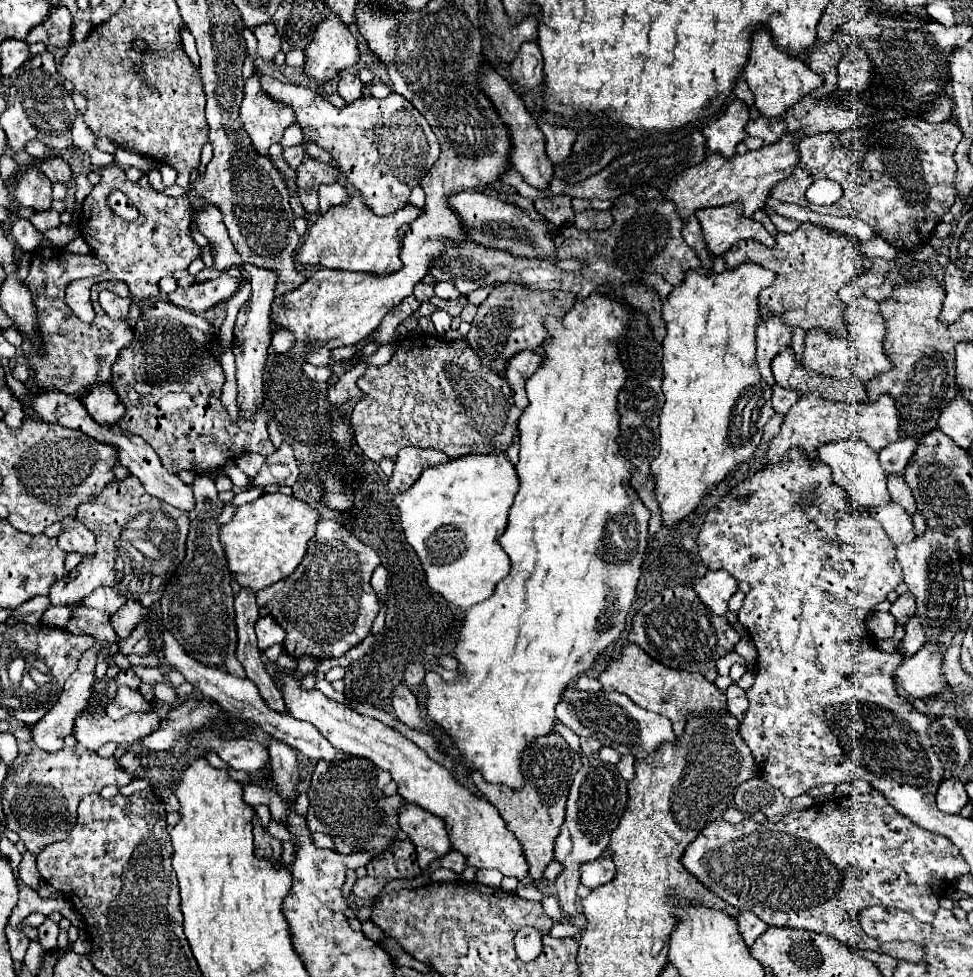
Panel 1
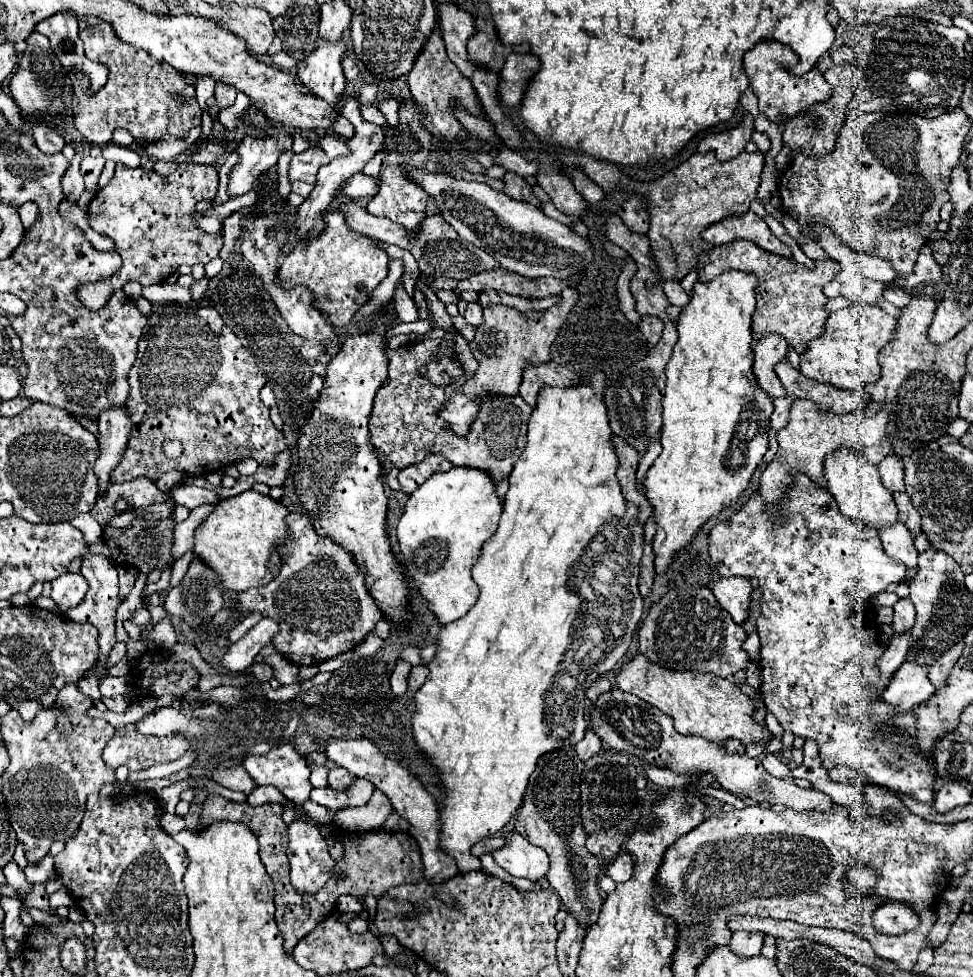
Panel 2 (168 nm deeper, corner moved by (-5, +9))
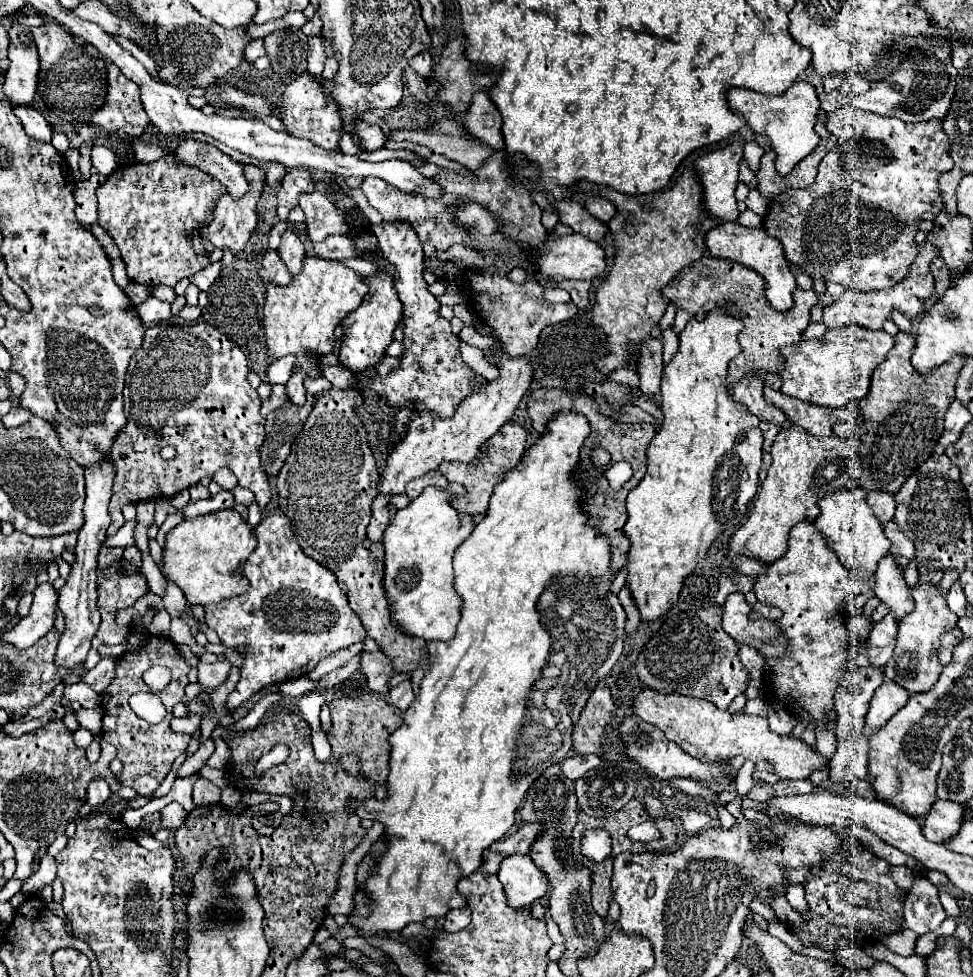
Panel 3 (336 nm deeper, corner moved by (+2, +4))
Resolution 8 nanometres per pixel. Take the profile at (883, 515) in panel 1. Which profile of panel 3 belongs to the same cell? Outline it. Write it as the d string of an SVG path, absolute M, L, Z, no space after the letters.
M892 554L884 556L880 560L876 573L876 585L873 588L875 596L890 606L890 612L902 620L908 612L912 612L914 600L912 590L906 584L904 570L896 564L896 558Z

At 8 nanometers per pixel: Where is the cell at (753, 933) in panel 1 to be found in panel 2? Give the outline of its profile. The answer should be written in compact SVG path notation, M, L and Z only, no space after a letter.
M747 931L733 933L729 943L729 949L741 959L761 955L761 947L763 947L763 937L759 933L747 933Z

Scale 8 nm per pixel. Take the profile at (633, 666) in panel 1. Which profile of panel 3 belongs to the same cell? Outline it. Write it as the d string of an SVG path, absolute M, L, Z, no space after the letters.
M642 688L632 698L632 712L660 728L668 740L676 742L684 752L702 762L732 760L734 756L744 756L752 762L768 760L774 766L774 774L782 780L808 778L814 770L826 768L826 760L818 752L814 752L804 740L770 732L766 718L746 712L732 714L730 710L716 708L710 700L704 698L680 696L678 692L664 694L652 688Z

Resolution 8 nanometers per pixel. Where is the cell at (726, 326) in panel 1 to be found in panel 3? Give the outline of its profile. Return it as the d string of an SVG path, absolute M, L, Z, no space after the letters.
M724 308L708 312L704 320L694 316L678 336L678 352L670 364L664 366L660 386L660 410L664 422L648 446L648 472L636 490L628 494L626 502L628 522L624 532L632 542L628 552L628 584L642 620L656 620L678 600L682 580L698 566L698 560L704 558L708 546L718 534L744 522L748 502L756 494L758 472L762 466L760 420L750 412L744 412L744 408L732 400L732 390L724 386L728 362L740 352L736 336L742 330L742 324L740 318L730 316Z

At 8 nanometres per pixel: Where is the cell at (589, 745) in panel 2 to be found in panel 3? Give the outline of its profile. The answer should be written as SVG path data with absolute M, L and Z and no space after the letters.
M570 754L568 758L562 760L562 774L570 780L576 780L584 776L588 770L596 768L600 762L602 760L596 754Z

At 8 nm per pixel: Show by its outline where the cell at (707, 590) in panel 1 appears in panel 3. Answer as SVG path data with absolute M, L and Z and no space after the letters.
M730 594L722 606L722 626L724 630L738 642L750 644L760 654L766 656L780 656L786 648L784 638L778 634L772 620L750 620L748 610L750 606L744 600L744 594Z

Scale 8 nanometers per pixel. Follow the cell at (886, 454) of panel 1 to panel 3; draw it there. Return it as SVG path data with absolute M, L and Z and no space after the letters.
M868 492L866 502L870 504L872 512L878 516L878 520L884 524L894 518L894 496L888 496L888 492Z

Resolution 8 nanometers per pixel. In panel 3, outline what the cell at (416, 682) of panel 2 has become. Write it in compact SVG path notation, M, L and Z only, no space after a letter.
M410 680L400 682L398 686L390 688L388 698L390 698L390 702L392 702L396 708L406 710L406 708L412 704L412 700L414 700L414 692L412 692L412 686L410 686Z

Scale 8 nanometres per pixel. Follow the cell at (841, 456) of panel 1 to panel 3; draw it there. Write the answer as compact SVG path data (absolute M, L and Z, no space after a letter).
M842 488L840 492L834 492L832 496L820 500L818 508L820 508L820 516L816 518L816 526L826 536L830 548L836 550L838 558L852 570L852 574L856 574L858 568L866 568L868 572L874 572L878 560L884 554L888 554L890 540L884 536L880 520L872 516L866 504L866 490Z

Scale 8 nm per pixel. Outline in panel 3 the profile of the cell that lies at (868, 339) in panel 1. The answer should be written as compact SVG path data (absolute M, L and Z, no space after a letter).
M860 326L830 328L822 338L800 340L780 350L786 364L780 372L784 384L782 392L820 406L848 406L854 400L862 400L870 388L872 370L886 358L894 346L894 338L884 330L870 330Z

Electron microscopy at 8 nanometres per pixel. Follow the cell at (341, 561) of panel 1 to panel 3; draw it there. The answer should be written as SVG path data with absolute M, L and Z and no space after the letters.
M266 516L258 526L256 526L256 536L258 536L258 546L250 554L250 558L244 564L244 576L250 580L248 592L232 598L232 600L222 600L218 604L206 604L206 624L220 636L224 646L234 648L234 646L250 646L250 656L248 652L244 654L246 662L242 666L242 678L236 686L236 690L228 696L226 706L232 710L246 702L254 692L262 690L264 686L272 682L286 682L292 678L306 676L310 670L316 668L316 664L322 658L328 658L330 654L348 648L354 642L362 642L366 638L364 626L360 624L356 612L350 608L348 598L336 584L336 576L332 570L326 566L318 564L310 556L306 556L290 528L290 520L286 516Z

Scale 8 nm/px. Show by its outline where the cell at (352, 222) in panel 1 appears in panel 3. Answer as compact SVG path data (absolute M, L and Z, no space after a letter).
M306 256L304 266L296 278L288 286L280 286L270 282L266 288L266 304L264 304L264 326L266 326L266 342L268 354L272 358L280 358L286 354L296 356L296 366L300 368L292 378L286 382L288 398L294 404L306 402L306 390L302 386L304 376L320 376L318 366L306 352L322 356L332 352L334 348L334 328L342 322L342 318L360 306L364 300L364 278L358 276L352 268L344 266L342 262L324 260L318 256Z

